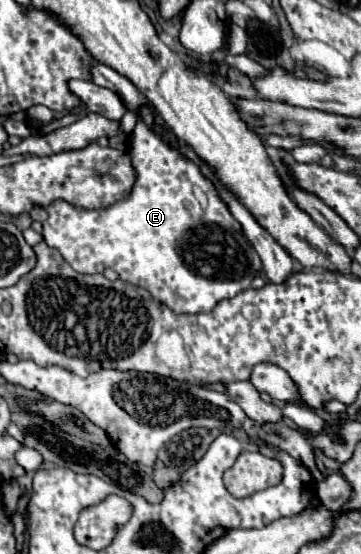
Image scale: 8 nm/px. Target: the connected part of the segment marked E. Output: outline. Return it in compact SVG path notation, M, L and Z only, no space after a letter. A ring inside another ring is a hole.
M142 120L136 122L128 152L136 168L136 184L130 198L102 210L82 210L66 202L54 202L48 208L50 216L44 222L44 242L56 248L76 272L102 274L106 268L112 268L120 274L120 280L146 288L154 300L168 306L174 314L210 312L220 300L250 288L254 276L262 270L262 262L240 230L240 224L216 194L214 184L200 174L200 168L182 158L176 148L164 144ZM196 186L204 192L204 200L200 200L194 190Z

